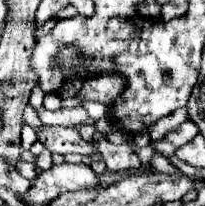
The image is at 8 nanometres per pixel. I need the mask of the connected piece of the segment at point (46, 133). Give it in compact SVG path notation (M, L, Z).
M43 127L37 131L39 141L51 151L59 155L67 153L81 153L87 151L91 145L79 137L77 129L65 129L65 127Z

